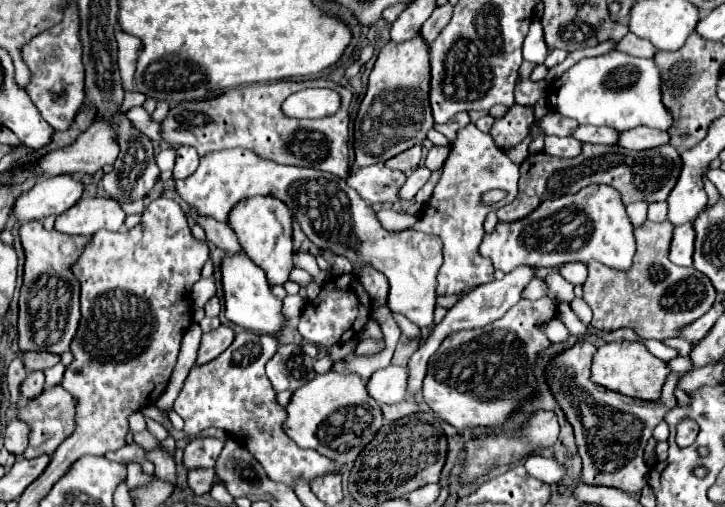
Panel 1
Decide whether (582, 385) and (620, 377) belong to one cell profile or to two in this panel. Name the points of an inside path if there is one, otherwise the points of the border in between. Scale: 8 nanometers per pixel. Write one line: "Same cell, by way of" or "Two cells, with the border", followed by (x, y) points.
Two cells, with the border (597, 348), (591, 365), (591, 379), (608, 390), (619, 392), (632, 398), (656, 401), (660, 398), (665, 379), (671, 371)

